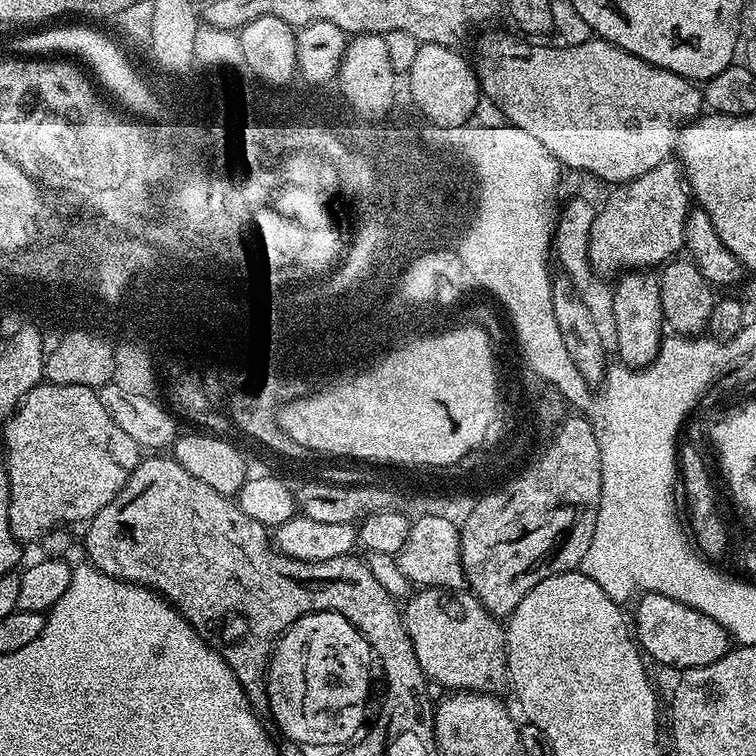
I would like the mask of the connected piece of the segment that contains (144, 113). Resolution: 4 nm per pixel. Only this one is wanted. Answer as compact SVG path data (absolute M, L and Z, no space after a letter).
M62 26L60 28L48 28L46 30L40 30L38 32L32 32L36 30L30 30L28 34L22 34L15 38L14 48L15 53L26 54L28 50L60 50L63 55L71 56L77 58L85 67L89 68L91 75L97 80L97 83L103 89L110 89L111 92L118 97L120 105L129 115L141 118L140 115L147 120L153 120L154 117L159 113L159 107L163 104L163 99L159 97L153 90L148 86L142 86L142 80L134 68L133 64L130 62L129 58L126 56L125 52L122 50L121 46L114 42L110 37L106 36L104 33L94 30L92 28L86 28L84 26Z

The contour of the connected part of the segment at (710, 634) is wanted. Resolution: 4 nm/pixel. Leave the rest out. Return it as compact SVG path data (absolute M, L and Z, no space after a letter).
M646 592L639 598L641 600L636 604L634 636L639 647L649 657L652 655L658 663L669 664L675 670L697 668L718 662L718 658L730 651L730 633L714 618L665 594Z

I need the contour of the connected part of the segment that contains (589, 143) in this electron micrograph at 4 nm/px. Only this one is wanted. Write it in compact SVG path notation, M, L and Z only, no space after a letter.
M492 32L481 38L480 53L474 59L481 93L500 107L499 115L507 123L538 138L538 142L542 142L542 146L546 146L548 153L565 169L589 172L600 180L609 180L612 186L623 184L665 163L673 155L676 133L682 125L701 115L702 92L693 81L665 68L656 68L608 40L591 38L581 44L551 48L548 44L540 44L544 42L516 36L508 32Z

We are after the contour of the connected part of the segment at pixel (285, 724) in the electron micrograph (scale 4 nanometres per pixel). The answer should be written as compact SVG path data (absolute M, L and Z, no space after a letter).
M309 612L300 616L272 649L266 681L267 711L272 712L277 726L292 739L289 741L293 745L309 744L312 748L347 745L361 731L372 664L374 668L372 647L342 614Z

